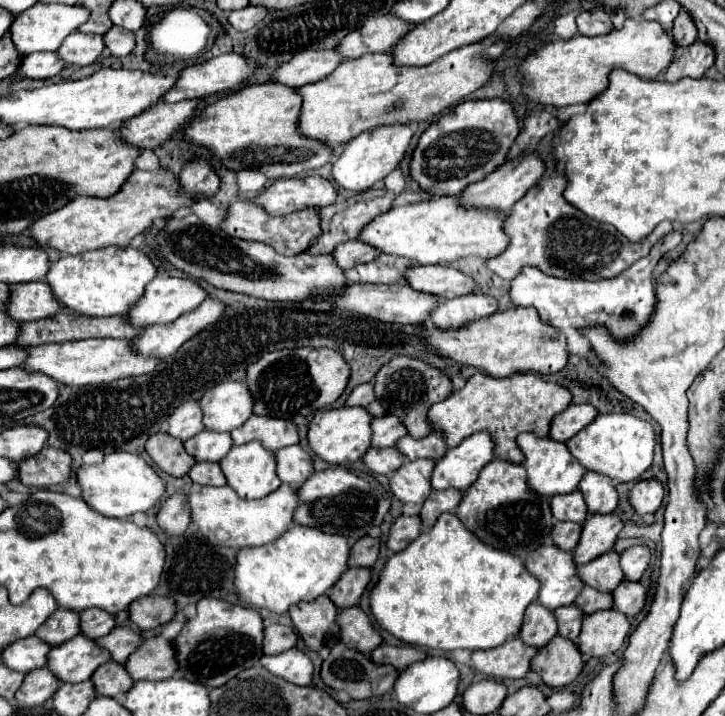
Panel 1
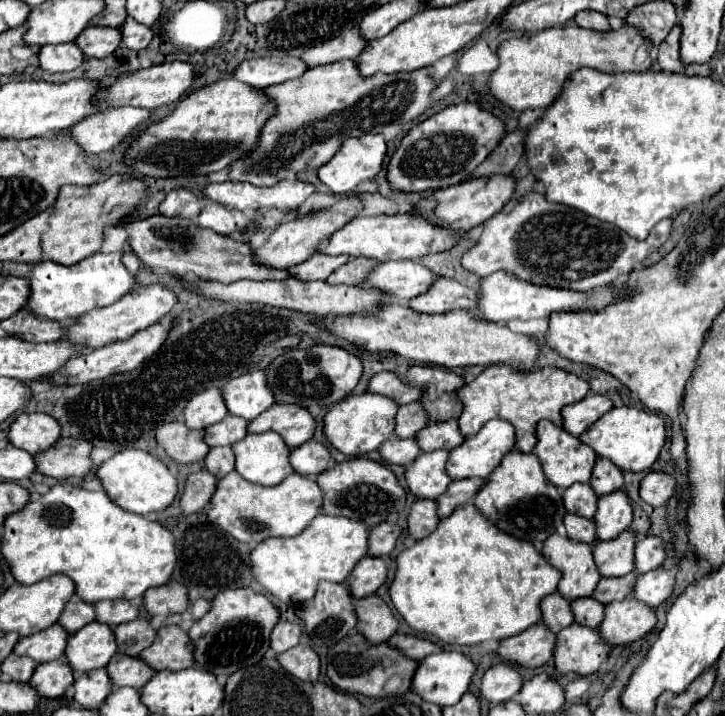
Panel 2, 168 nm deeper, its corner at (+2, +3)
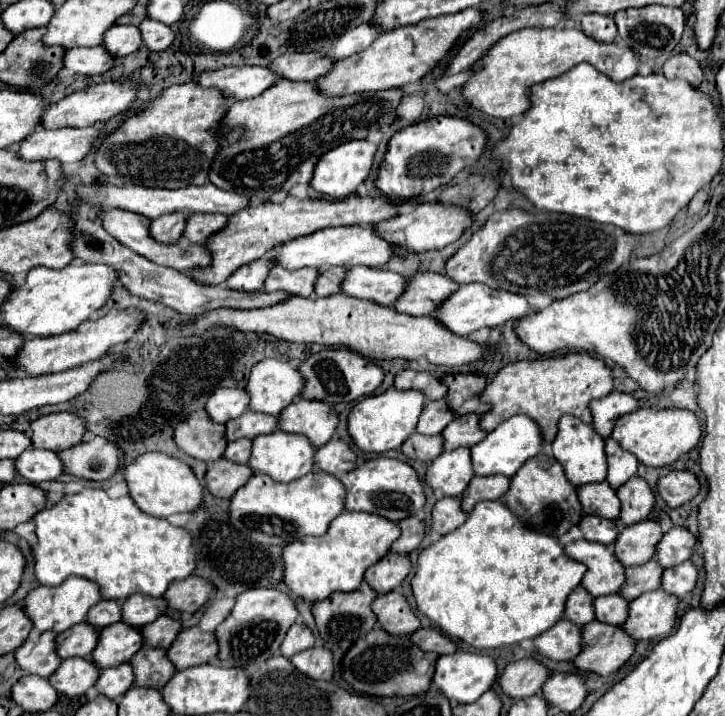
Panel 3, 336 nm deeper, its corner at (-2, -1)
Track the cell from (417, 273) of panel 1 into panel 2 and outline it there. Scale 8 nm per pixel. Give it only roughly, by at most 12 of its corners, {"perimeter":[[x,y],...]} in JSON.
{"perimeter":[[384,262],[368,284],[396,300],[430,290],[440,276],[420,262]]}

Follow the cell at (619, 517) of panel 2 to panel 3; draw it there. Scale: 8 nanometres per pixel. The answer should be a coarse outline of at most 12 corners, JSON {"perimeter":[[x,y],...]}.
{"perimeter":[[640,476],[618,490],[622,512],[616,524],[646,520],[656,494]]}

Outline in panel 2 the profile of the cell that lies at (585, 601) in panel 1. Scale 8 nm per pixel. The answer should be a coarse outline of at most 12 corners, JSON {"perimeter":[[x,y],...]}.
{"perimeter":[[636,572],[602,578],[592,594],[600,604],[624,600]]}

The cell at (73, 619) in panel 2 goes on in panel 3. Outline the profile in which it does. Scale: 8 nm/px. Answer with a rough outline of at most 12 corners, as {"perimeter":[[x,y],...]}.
{"perimeter":[[102,600],[90,608],[88,622],[98,628],[122,620],[118,600]]}

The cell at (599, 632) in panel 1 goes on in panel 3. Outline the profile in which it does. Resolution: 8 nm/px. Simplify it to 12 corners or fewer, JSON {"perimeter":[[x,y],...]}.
{"perimeter":[[662,588],[630,602],[626,632],[636,640],[668,636],[680,598]]}

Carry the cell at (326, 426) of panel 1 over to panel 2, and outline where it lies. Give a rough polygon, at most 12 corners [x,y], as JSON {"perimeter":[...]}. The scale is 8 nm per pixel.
{"perimeter":[[348,396],[324,416],[324,436],[346,456],[390,438],[398,404]]}

